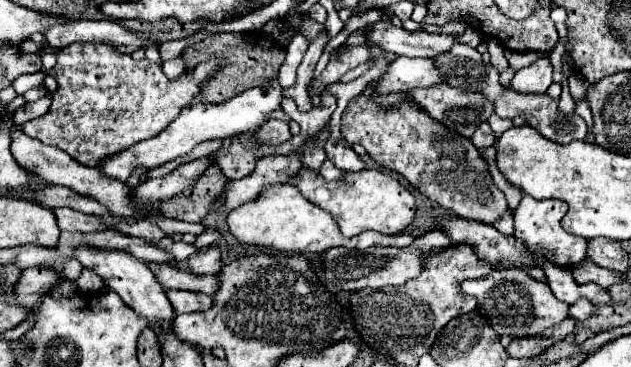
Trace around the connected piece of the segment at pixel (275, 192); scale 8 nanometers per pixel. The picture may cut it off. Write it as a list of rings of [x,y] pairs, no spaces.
[[[274,185],[262,193],[256,201],[242,205],[226,217],[230,233],[238,239],[240,245],[256,245],[262,249],[274,249],[280,253],[302,253],[302,255],[314,255],[322,253],[328,247],[346,247],[347,249],[358,249],[364,251],[372,245],[382,247],[408,247],[414,241],[414,235],[410,233],[398,233],[398,235],[380,235],[380,233],[360,233],[354,239],[346,239],[336,221],[330,213],[318,209],[310,201],[302,197],[298,187],[294,185]]]

